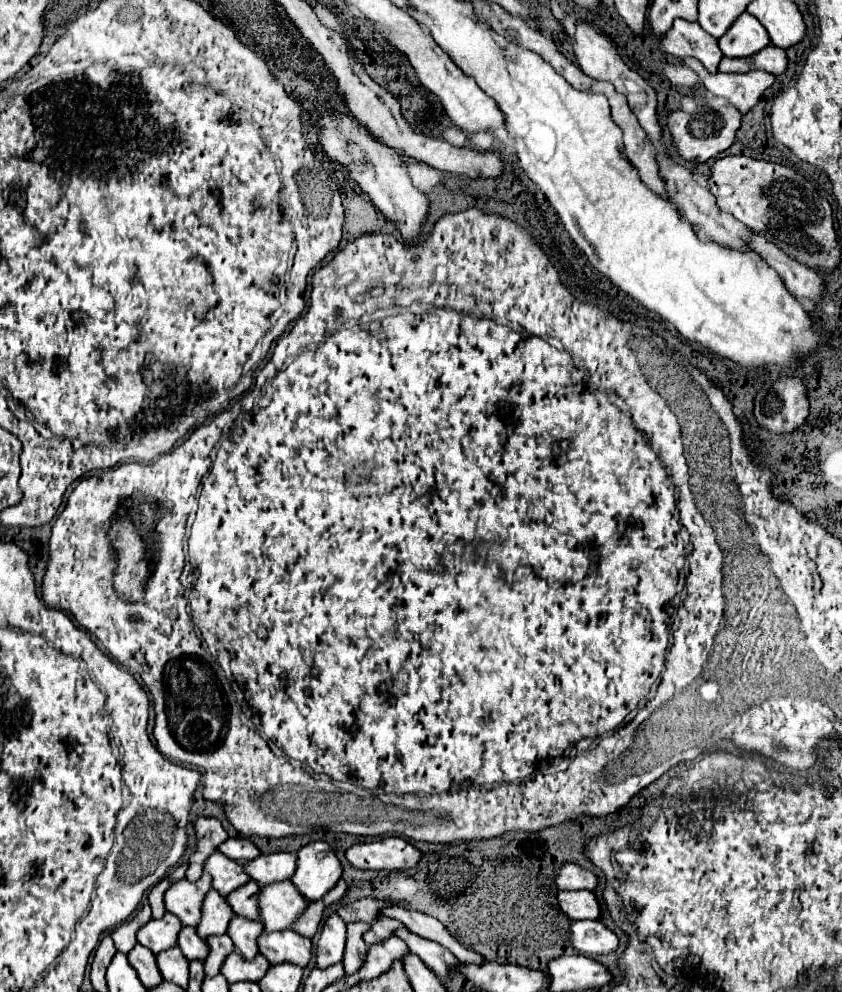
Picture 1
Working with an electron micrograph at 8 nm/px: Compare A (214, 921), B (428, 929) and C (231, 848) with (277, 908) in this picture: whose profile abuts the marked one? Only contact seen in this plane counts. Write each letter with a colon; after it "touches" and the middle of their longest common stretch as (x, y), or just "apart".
A: apart
B: apart
C: apart

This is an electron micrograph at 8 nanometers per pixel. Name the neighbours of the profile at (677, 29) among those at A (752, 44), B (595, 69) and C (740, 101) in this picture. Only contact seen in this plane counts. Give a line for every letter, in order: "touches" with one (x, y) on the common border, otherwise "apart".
A: touches (719, 48)
B: apart
C: touches (700, 63)

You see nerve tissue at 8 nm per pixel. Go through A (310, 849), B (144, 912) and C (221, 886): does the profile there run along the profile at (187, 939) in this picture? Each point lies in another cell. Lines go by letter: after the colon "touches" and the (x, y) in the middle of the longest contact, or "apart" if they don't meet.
A: apart
B: apart
C: apart

